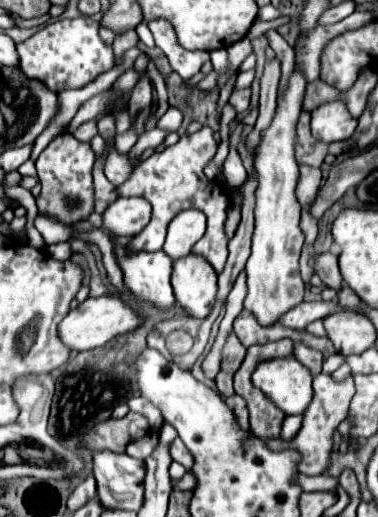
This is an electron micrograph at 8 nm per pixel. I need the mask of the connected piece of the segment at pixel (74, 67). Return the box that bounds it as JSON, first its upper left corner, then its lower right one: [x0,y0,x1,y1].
[17,16,113,94]

